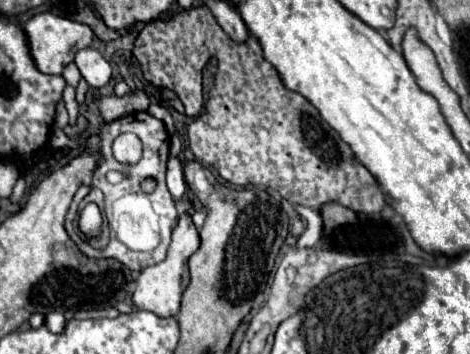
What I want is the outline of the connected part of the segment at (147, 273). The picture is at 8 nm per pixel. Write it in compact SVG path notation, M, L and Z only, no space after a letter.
M189 214L179 216L179 222L173 230L173 240L163 262L145 268L137 278L137 288L133 292L133 306L139 310L151 310L157 316L175 316L181 306L181 294L187 286L187 260L199 248L199 232Z

